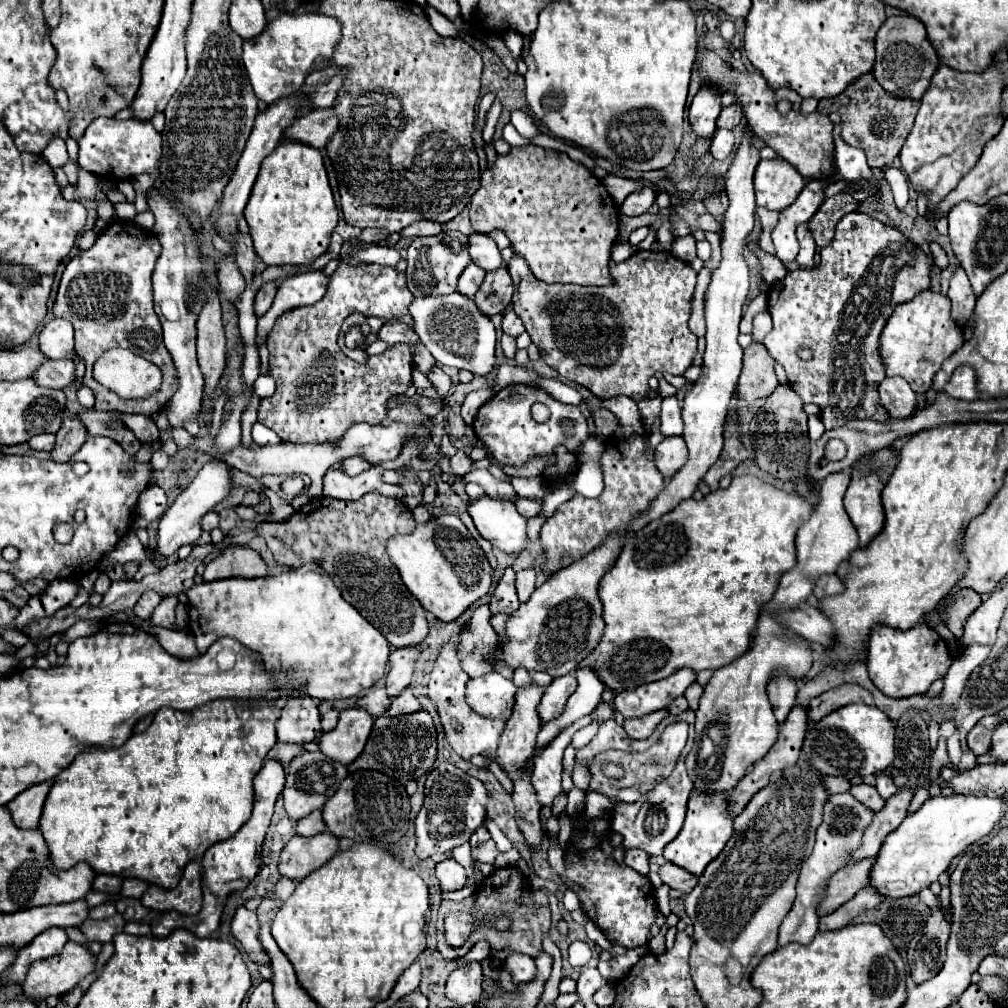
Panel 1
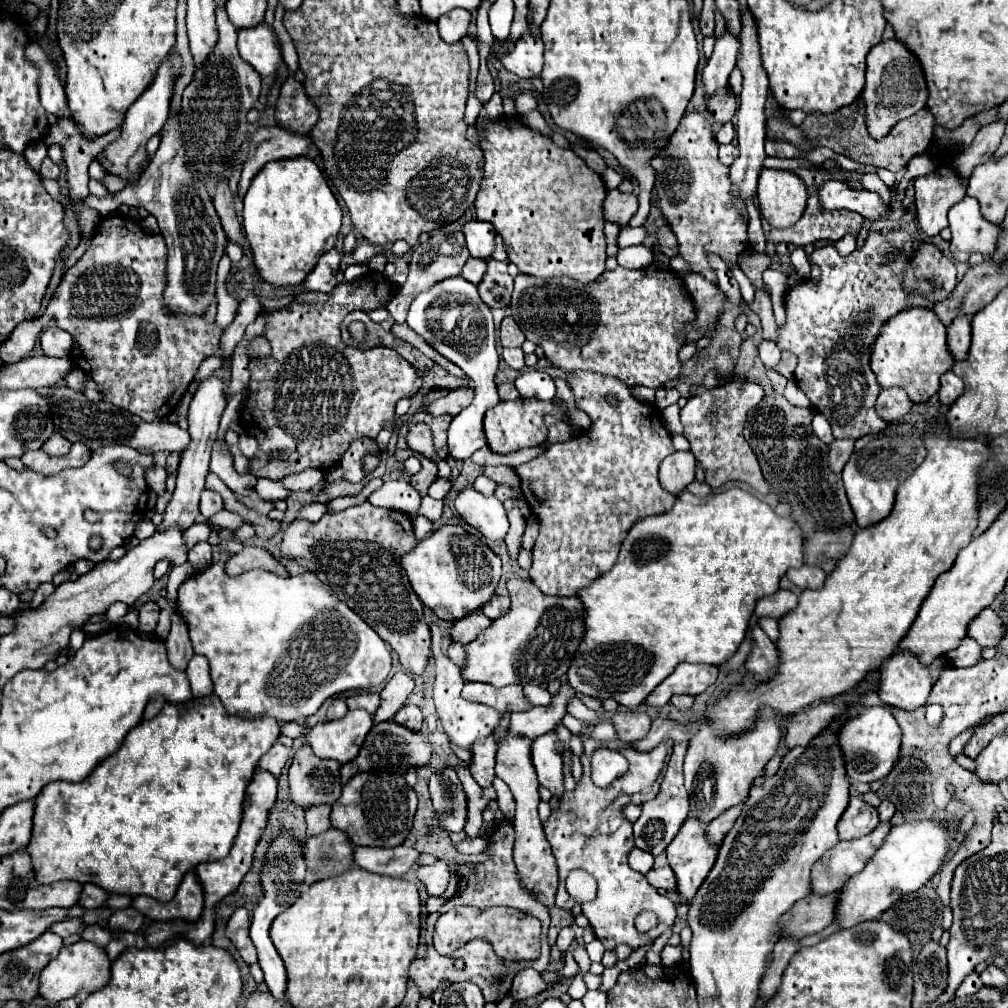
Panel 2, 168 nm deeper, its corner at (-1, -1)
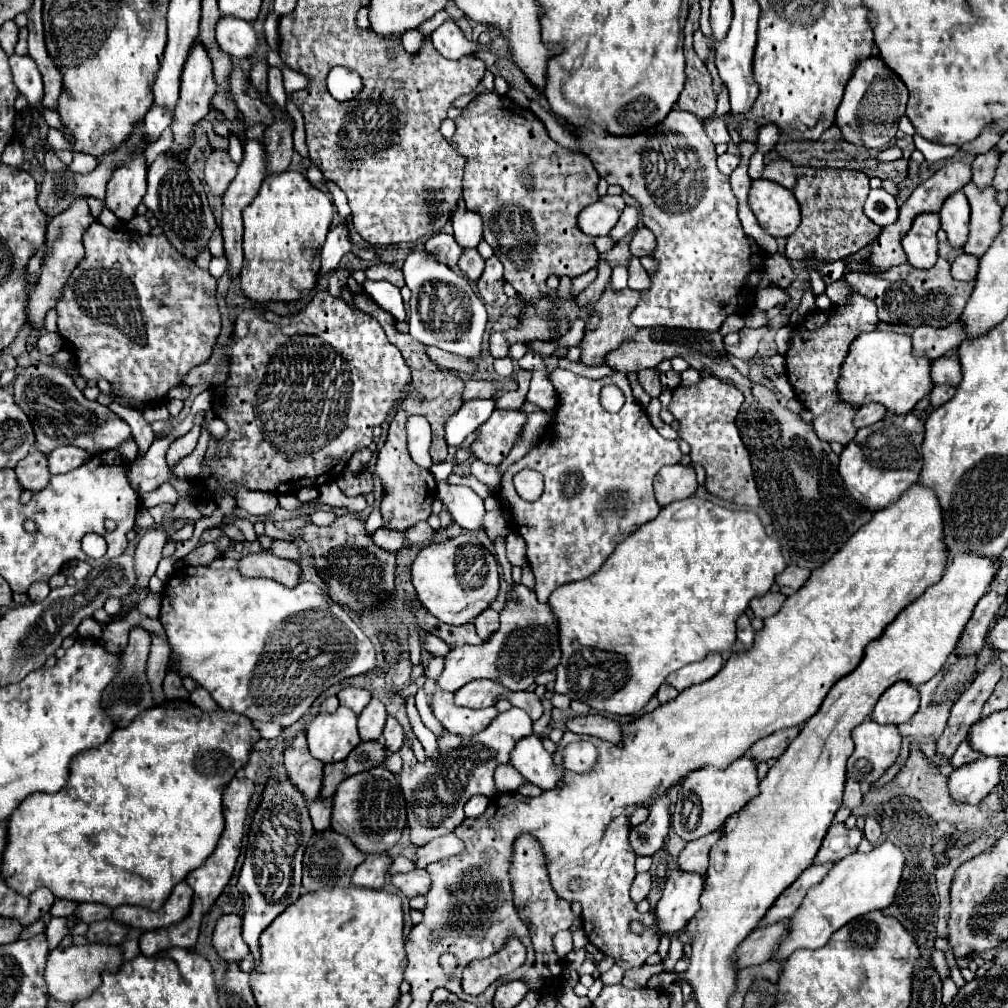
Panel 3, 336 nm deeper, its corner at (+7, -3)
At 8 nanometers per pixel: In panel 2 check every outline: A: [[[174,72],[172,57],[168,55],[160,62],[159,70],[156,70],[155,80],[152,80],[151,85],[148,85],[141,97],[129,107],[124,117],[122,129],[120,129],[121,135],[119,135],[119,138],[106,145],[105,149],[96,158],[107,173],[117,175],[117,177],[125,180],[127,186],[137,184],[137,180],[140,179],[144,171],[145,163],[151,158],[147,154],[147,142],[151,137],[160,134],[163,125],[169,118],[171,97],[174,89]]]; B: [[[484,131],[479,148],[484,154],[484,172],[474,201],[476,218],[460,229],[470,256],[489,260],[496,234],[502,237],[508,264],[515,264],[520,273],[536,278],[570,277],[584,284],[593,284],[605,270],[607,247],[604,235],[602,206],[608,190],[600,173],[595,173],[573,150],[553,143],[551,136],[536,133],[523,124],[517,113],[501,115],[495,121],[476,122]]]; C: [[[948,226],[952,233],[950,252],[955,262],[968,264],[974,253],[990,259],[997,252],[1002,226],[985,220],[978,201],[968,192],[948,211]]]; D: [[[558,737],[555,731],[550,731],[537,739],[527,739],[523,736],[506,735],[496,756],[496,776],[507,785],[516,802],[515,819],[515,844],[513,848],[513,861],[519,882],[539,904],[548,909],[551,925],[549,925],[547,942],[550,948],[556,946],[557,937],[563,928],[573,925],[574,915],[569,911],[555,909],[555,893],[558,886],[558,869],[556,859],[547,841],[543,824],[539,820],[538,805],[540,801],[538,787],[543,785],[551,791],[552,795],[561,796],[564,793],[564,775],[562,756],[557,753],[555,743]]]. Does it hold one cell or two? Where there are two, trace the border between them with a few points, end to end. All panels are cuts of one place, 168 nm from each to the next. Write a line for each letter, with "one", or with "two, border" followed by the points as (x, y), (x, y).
A: one
B: two, border (476, 219), (488, 221), (496, 233)
C: one
D: two, border (532, 740), (530, 742), (530, 761), (540, 784)

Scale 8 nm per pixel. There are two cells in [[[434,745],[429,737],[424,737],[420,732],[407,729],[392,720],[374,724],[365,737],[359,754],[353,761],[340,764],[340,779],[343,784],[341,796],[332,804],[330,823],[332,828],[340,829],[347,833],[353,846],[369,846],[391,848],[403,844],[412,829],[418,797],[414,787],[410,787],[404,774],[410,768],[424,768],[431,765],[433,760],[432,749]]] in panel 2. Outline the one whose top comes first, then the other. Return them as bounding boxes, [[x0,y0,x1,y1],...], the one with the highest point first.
[[340,720,434,784],[330,771,418,848]]

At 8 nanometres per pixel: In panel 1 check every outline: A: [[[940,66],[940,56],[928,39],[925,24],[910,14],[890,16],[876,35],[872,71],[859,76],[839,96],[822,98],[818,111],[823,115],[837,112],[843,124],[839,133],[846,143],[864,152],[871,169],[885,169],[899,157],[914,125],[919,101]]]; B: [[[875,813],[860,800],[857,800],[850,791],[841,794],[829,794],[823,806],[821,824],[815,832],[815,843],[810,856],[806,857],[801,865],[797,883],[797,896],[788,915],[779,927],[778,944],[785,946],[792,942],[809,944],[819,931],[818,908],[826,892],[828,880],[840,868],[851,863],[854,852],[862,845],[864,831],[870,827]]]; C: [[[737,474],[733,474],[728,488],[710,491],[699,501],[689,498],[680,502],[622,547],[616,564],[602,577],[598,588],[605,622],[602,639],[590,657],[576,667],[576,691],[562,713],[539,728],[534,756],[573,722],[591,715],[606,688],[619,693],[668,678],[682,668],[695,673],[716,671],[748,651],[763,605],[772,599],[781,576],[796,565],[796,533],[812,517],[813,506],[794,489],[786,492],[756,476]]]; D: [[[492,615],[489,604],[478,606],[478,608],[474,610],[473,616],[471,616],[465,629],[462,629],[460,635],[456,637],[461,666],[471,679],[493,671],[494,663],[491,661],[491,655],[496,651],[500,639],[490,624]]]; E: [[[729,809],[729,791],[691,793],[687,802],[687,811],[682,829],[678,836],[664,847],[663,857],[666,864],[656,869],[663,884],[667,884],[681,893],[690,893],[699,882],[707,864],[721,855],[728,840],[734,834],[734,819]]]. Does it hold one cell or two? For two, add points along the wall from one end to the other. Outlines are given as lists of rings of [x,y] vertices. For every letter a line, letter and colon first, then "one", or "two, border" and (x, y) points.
A: two, border (871, 71), (874, 78), (887, 91), (918, 101)
B: one
C: two, border (579, 667), (582, 664), (589, 664), (607, 687)
D: one
E: two, border (667, 862), (673, 862), (698, 876)

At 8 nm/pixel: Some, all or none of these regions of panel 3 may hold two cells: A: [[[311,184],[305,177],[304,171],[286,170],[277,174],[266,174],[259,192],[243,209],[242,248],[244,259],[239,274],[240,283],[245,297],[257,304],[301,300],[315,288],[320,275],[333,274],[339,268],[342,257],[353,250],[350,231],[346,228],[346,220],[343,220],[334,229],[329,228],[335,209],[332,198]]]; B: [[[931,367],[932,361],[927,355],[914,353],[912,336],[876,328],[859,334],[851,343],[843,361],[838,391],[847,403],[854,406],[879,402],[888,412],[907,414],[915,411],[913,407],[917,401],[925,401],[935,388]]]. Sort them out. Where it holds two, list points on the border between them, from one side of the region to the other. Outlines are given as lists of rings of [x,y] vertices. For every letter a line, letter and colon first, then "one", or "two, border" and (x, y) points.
A: two, border (330, 229), (326, 233), (324, 243), (319, 251), (319, 275)
B: one

